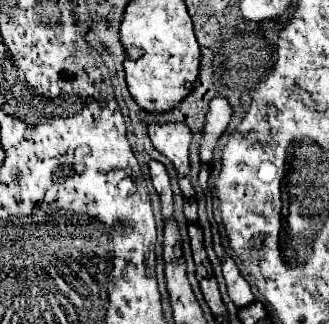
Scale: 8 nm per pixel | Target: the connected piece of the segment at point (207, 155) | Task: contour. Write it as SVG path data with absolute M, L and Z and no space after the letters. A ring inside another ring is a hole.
M217 97L209 103L209 113L207 113L207 123L205 123L205 137L201 141L201 173L199 173L199 183L207 191L207 179L211 171L211 159L213 159L213 149L221 135L227 131L227 125L233 117L233 107L227 99Z

